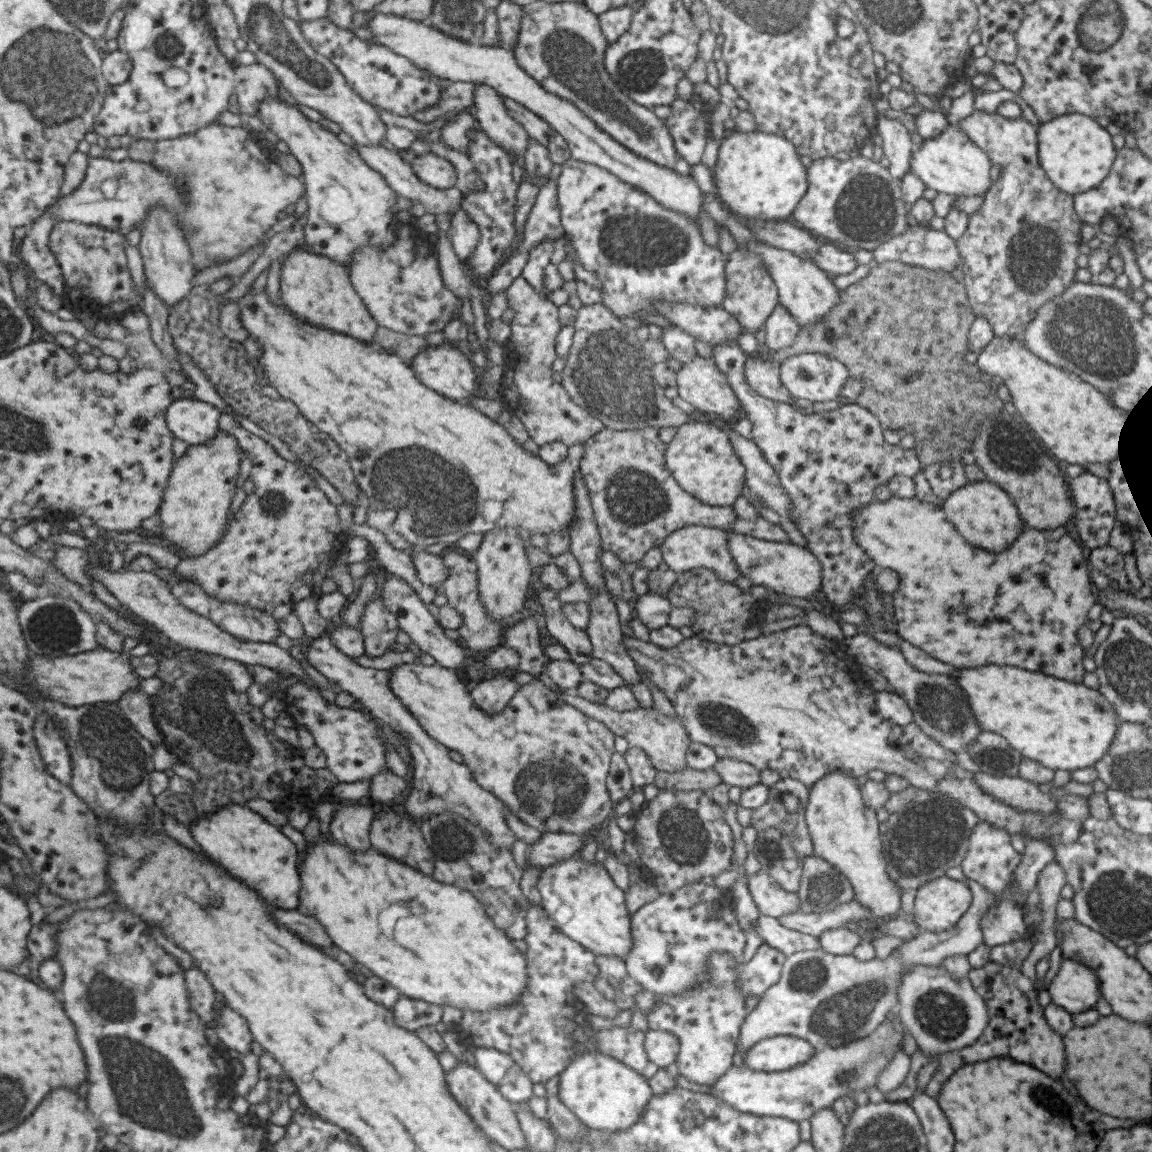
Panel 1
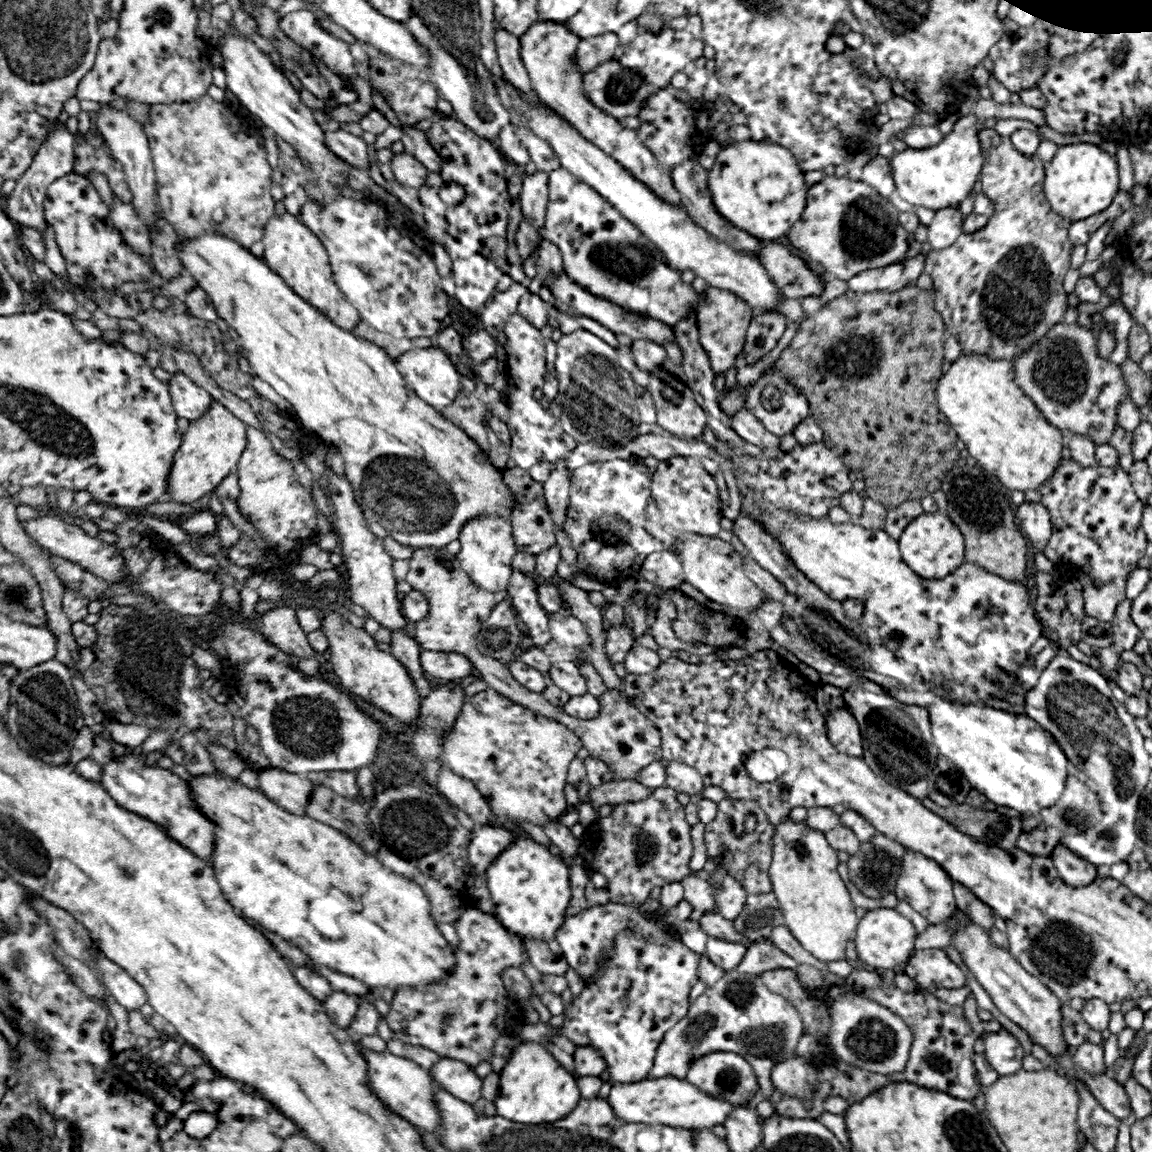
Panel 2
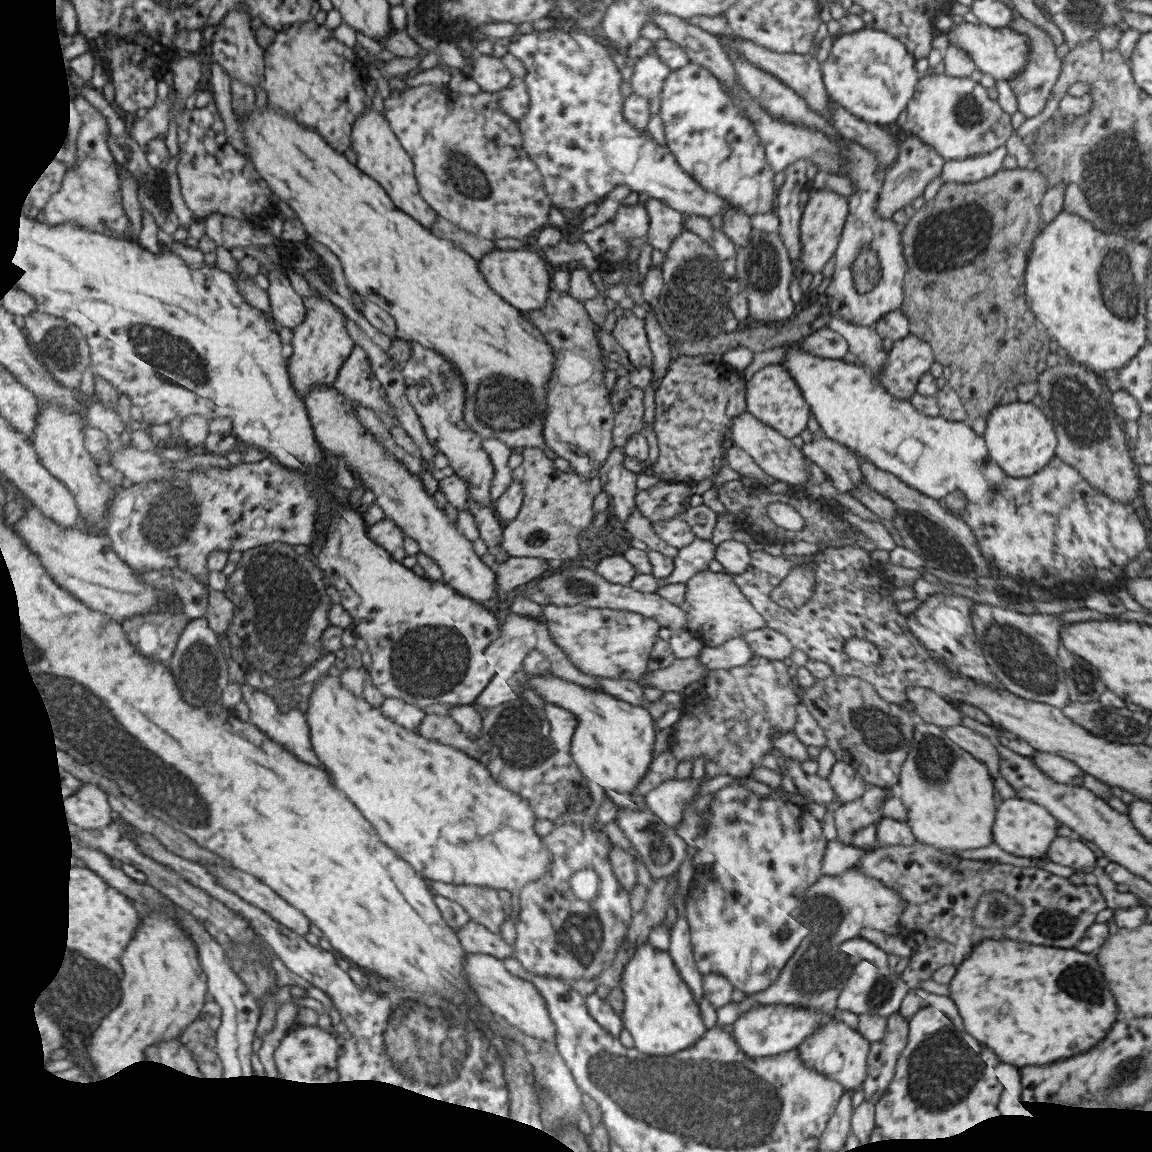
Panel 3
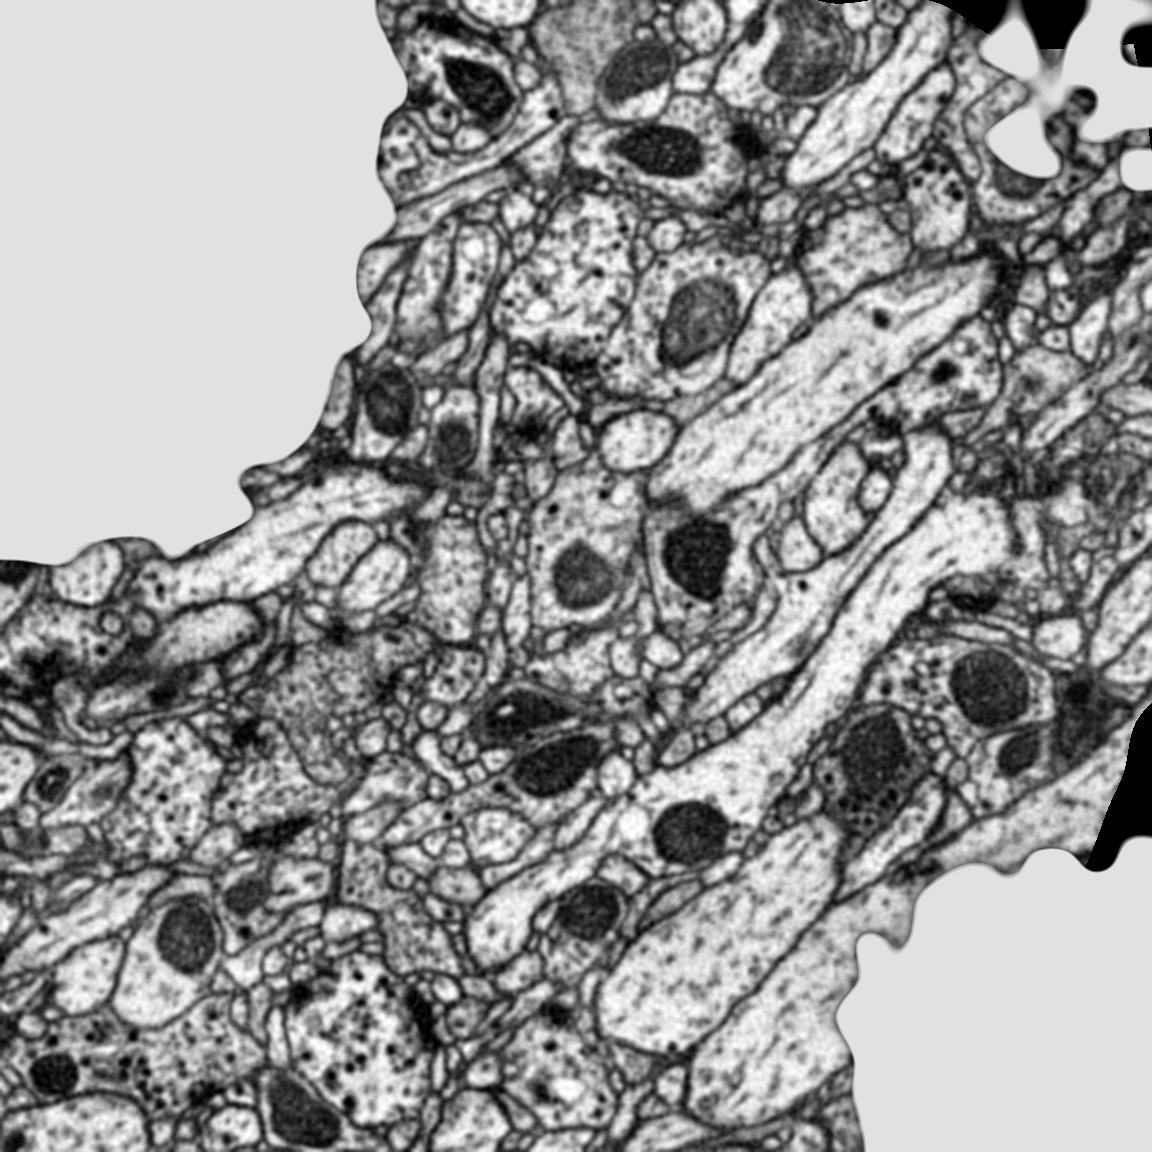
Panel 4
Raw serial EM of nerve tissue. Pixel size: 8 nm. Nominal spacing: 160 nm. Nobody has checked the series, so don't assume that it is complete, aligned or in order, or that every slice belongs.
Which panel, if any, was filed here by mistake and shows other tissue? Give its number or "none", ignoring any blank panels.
none

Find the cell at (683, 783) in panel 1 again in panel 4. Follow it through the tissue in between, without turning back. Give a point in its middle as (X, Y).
(464, 886)

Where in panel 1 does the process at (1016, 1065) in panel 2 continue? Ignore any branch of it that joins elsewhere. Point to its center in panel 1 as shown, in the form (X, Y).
(1075, 989)

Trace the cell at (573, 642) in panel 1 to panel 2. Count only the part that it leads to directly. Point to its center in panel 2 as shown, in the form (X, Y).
(521, 592)

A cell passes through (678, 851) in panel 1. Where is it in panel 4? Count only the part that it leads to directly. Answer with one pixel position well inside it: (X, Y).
(413, 941)

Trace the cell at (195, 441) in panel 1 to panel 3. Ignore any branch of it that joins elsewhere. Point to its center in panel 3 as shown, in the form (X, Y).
(288, 309)

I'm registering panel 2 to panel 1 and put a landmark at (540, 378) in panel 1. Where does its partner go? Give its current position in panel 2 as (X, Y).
(524, 397)

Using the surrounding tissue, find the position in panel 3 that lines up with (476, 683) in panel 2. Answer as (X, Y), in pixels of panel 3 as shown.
(570, 579)

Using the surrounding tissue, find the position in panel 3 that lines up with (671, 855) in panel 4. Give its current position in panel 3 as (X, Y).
(448, 684)

